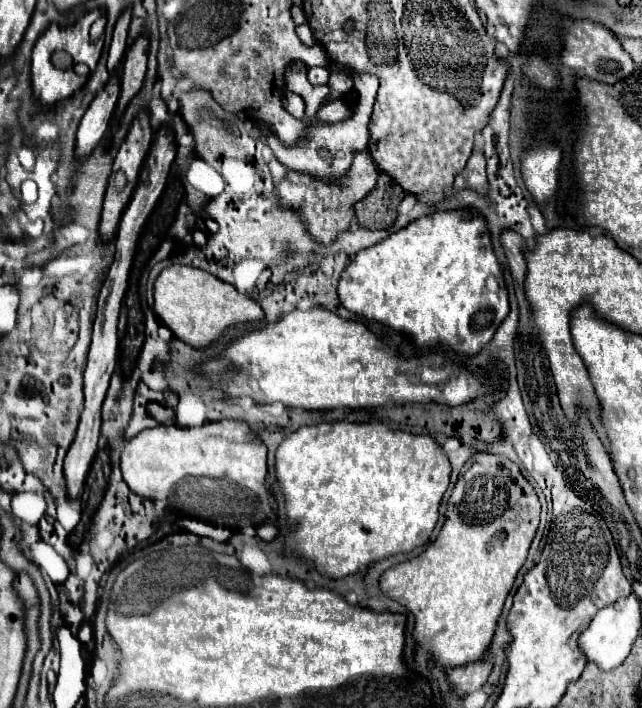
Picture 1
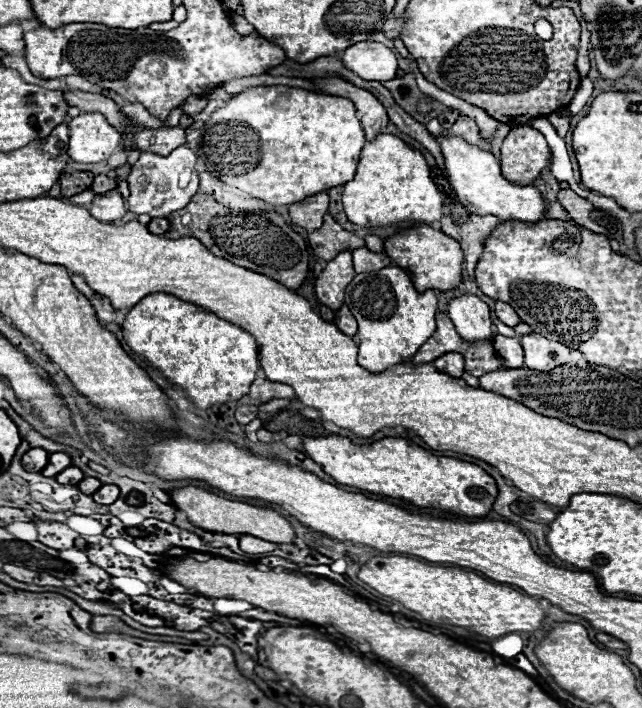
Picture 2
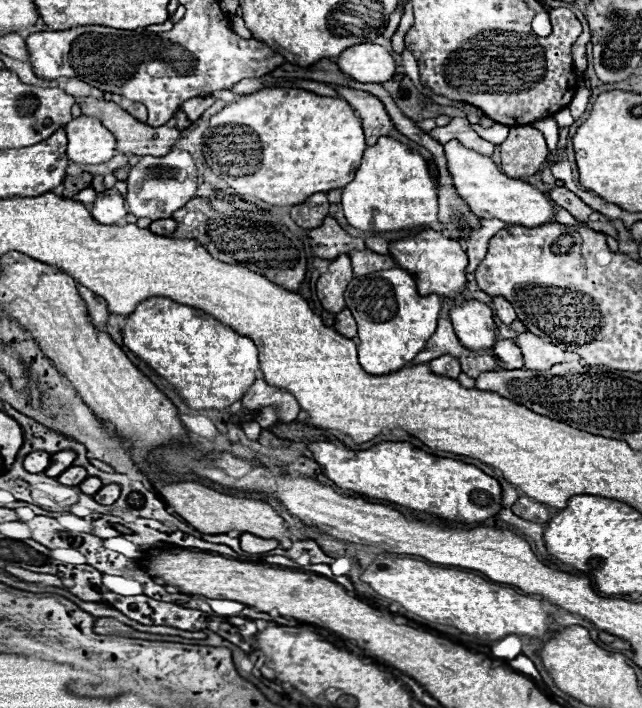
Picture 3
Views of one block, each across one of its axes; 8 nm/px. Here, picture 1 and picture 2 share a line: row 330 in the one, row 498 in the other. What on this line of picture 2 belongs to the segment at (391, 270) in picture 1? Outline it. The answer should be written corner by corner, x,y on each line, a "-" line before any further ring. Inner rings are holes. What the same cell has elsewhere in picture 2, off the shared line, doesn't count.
302,436
304,452
324,466
336,482
356,486
372,494
408,500
414,506
436,506
442,512
454,512
466,518
486,516
496,500
496,482
480,466
458,458
436,456
406,438
382,438
372,444
360,446
350,438
330,436

